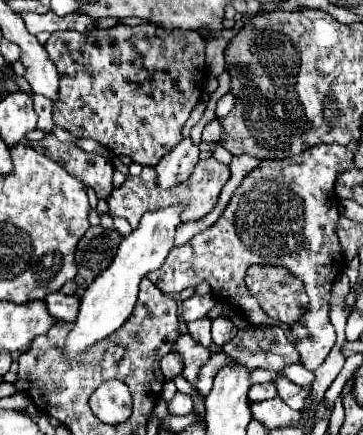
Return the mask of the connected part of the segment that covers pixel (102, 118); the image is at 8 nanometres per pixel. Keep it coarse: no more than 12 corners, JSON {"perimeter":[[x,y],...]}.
{"perimeter":[[52,33],[54,123],[138,165],[182,139],[204,39]]}

